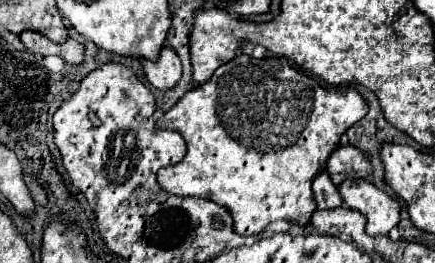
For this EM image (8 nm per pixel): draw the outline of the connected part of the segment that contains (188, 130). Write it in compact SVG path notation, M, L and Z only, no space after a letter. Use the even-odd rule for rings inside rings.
M239 55L223 63L207 83L187 91L159 119L159 127L179 131L187 143L185 159L159 171L159 185L167 193L181 197L197 195L227 207L237 221L235 233L239 235L257 235L277 219L285 219L293 225L307 225L317 209L315 201L311 201L311 179L323 169L329 153L337 147L347 127L365 117L367 103L353 85L327 89L321 85L297 83L297 77L301 77L301 73L297 73L287 59L275 55L267 55L267 59ZM241 89L251 89L251 93L247 95L245 91L245 97L239 99Z

